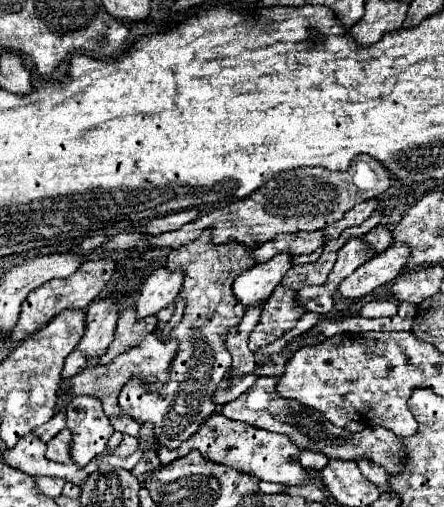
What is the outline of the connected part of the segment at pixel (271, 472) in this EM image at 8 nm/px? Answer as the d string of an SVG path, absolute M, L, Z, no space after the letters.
M212 414L202 424L202 430L198 430L198 434L194 434L194 438L190 438L190 442L184 442L178 450L162 450L158 452L158 456L162 464L170 464L182 454L188 454L192 448L200 450L212 462L234 466L236 470L254 474L256 478L266 480L266 482L280 482L280 484L294 486L294 484L302 484L310 480L310 470L300 466L298 448L290 442L290 438L276 434L276 432L262 430L262 428L254 428L238 420L230 420L222 414Z

